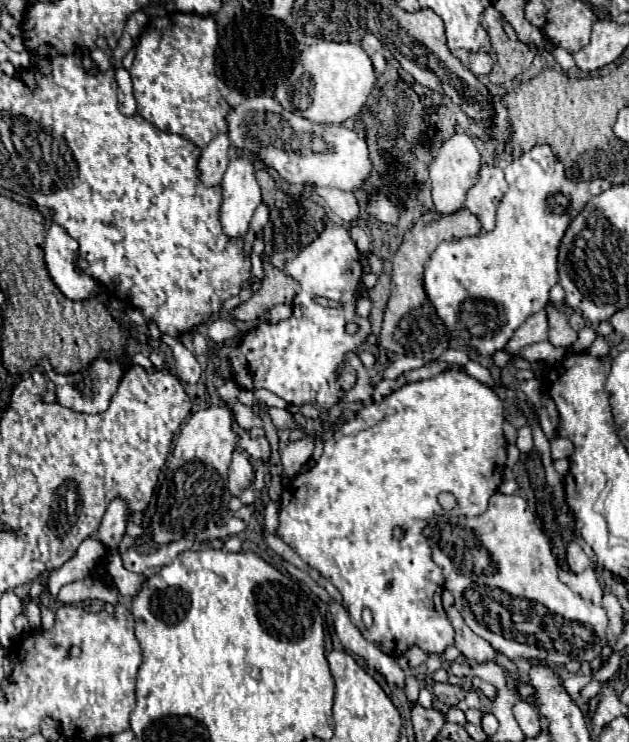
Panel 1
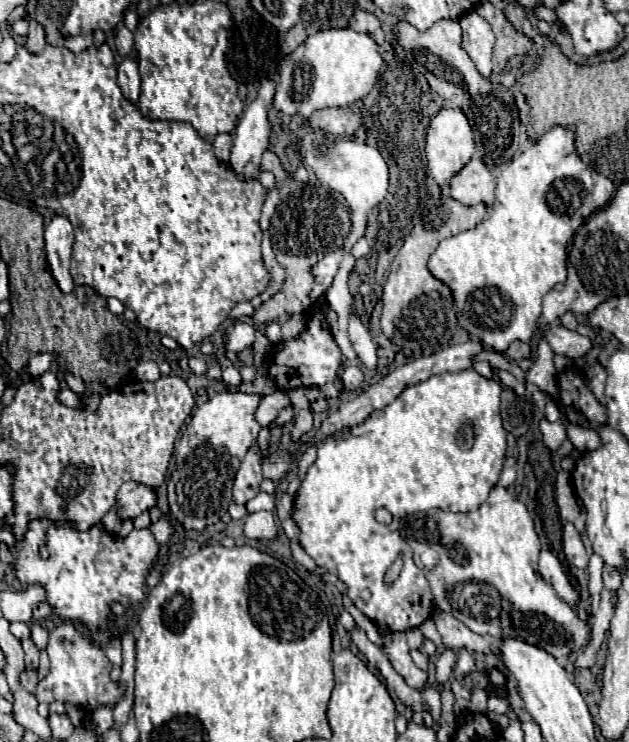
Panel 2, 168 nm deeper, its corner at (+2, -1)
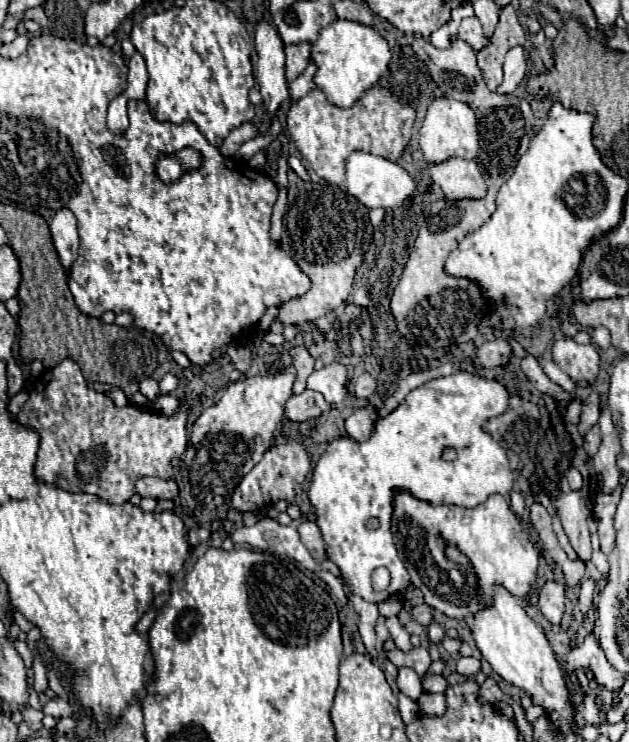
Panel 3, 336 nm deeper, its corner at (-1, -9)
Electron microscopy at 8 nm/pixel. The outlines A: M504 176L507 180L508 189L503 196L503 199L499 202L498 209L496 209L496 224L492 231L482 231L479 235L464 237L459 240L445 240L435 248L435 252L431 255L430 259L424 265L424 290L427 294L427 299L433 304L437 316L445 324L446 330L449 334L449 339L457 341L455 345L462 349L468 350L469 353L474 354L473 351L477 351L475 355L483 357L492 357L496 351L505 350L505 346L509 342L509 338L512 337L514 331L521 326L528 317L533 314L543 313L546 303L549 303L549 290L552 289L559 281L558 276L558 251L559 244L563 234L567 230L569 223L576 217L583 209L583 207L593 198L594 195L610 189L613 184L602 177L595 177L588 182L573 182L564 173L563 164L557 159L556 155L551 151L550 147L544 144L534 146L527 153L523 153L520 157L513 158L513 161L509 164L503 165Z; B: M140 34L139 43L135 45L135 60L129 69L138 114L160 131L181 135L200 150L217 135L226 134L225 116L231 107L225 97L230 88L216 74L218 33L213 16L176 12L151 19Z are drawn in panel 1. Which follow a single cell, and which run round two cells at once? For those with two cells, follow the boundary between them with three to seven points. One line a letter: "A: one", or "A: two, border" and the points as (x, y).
A: one
B: one

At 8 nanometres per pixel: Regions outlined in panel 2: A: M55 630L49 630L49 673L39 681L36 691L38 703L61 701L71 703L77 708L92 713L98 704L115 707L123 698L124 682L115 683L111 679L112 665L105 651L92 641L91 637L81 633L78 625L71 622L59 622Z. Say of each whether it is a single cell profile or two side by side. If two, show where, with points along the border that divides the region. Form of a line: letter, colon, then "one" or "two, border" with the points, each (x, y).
A: one

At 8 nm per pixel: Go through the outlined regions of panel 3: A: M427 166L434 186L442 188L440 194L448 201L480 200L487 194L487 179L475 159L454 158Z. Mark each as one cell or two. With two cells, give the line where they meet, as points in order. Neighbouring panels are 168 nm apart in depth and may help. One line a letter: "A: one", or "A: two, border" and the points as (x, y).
A: one

